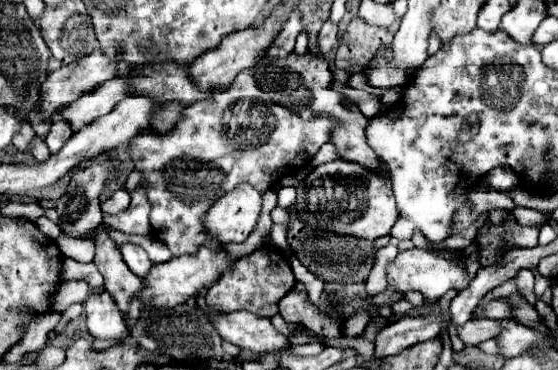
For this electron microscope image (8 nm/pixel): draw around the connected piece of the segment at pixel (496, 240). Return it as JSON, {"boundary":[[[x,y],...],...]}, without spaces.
{"boundary":[[[491,210],[487,220],[491,224],[489,232],[485,234],[481,230],[481,234],[477,236],[479,256],[481,256],[479,260],[481,260],[483,266],[495,264],[507,248],[513,248],[513,246],[537,246],[539,228],[537,226],[531,226],[531,228],[519,226],[511,212]]]}

